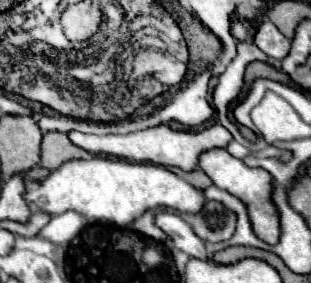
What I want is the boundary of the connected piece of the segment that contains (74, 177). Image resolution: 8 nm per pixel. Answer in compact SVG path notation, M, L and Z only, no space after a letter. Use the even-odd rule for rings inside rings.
M103 156L63 162L63 166L53 170L41 184L31 184L25 200L37 204L37 208L51 216L73 210L81 216L105 220L121 228L129 228L143 212L151 208L173 208L177 212L199 214L207 202L201 192L163 166L109 160Z

